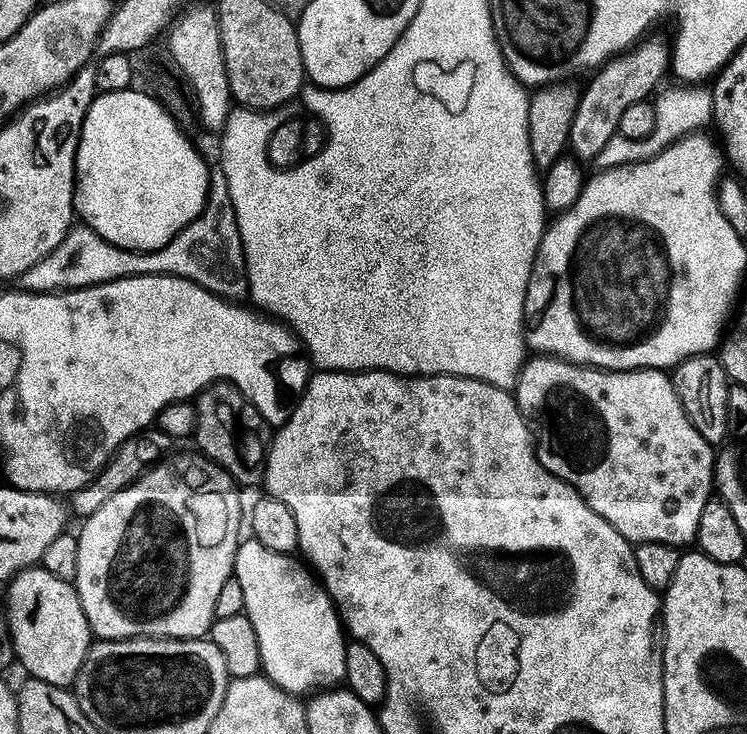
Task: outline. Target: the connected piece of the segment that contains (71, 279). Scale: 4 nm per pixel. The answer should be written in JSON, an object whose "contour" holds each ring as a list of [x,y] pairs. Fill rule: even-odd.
{"contour":[[[219,164],[209,169],[208,201],[199,217],[190,222],[158,251],[136,252],[106,242],[85,224],[75,225],[41,262],[18,277],[19,287],[27,292],[54,292],[88,288],[106,281],[132,276],[174,276],[186,278],[204,289],[233,302],[247,299],[248,275],[245,251],[242,250],[237,216],[230,199],[230,190]]]}

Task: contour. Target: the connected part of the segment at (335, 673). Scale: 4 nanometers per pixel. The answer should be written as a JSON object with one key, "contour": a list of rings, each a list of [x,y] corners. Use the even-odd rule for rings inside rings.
{"contour":[[[246,538],[236,549],[233,577],[241,583],[244,611],[259,644],[261,669],[268,679],[295,696],[337,687],[345,674],[346,634],[339,612],[319,579],[293,555],[272,551],[257,540]]]}

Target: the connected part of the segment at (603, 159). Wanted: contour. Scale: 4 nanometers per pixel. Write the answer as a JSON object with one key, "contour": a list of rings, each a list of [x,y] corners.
{"contour":[[[676,86],[680,88],[668,88],[657,91],[654,96],[656,106],[656,125],[646,138],[626,138],[616,135],[602,146],[602,150],[596,156],[594,164],[597,169],[617,168],[623,164],[637,164],[639,160],[649,160],[657,156],[662,150],[672,147],[672,143],[681,140],[683,136],[699,133],[707,124],[713,123],[712,93],[704,86]]]}

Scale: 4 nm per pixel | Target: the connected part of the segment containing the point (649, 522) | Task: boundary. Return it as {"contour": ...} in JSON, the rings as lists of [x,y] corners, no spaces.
{"contour":[[[536,354],[525,359],[514,395],[516,405],[520,407],[520,412],[534,433],[536,457],[540,459],[542,466],[546,466],[546,470],[550,470],[550,474],[554,474],[559,480],[564,480],[576,488],[582,499],[595,512],[602,514],[602,518],[606,518],[606,522],[610,522],[610,526],[614,526],[618,534],[622,534],[633,545],[664,542],[688,546],[695,541],[698,522],[702,518],[702,506],[706,506],[706,502],[714,492],[712,475],[716,464],[716,452],[713,445],[708,444],[706,438],[698,434],[698,430],[694,430],[694,422],[690,422],[686,410],[682,408],[682,402],[672,385],[672,377],[667,371],[658,368],[635,368],[632,372],[610,372],[607,368],[590,368],[586,364],[572,364],[569,360],[561,360],[558,356]]]}

